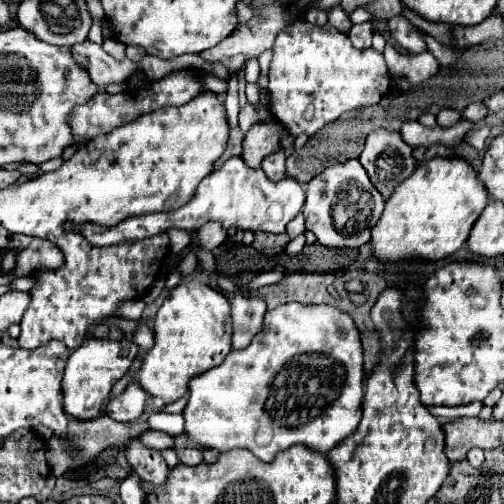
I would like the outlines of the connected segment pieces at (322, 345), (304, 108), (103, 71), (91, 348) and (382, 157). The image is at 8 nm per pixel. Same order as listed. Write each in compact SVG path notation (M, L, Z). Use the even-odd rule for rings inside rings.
M283 303L265 313L263 331L253 337L249 347L231 351L221 365L189 381L189 401L183 409L185 437L219 453L249 449L261 461L275 459L279 451L291 445L307 445L325 455L357 429L361 421L363 381L361 333L349 313L331 305Z
M299 17L277 35L269 67L271 113L293 137L301 133L311 137L347 111L377 105L393 87L381 51L353 47L351 39L329 23L323 27L309 27L307 23Z
M91 41L79 43L79 47L73 47L71 51L75 51L75 59L79 59L83 67L87 67L91 81L101 89L113 83L125 83L127 77L135 71L135 65L129 59L117 61L109 53L105 53L101 45L95 45Z
M95 337L87 339L81 347L77 347L71 353L69 363L65 367L65 375L63 375L65 411L71 417L81 419L81 421L97 417L105 401L109 399L113 385L127 373L135 355L137 355L137 345L133 341L127 341L127 339L111 341L111 339L95 339Z
M375 129L367 135L359 163L385 199L393 193L397 183L415 171L417 165L413 159L413 147L407 145L397 131L387 129Z

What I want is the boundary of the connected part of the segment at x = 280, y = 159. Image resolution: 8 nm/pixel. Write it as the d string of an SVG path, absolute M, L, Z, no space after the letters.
M277 149L273 151L271 155L267 155L261 163L261 169L265 171L265 175L271 179L271 181L279 181L285 177L285 151L283 149Z

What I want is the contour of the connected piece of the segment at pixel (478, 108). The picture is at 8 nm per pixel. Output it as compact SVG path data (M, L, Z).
M471 103L471 105L467 105L467 107L461 111L461 119L469 121L469 123L477 123L477 121L481 121L485 115L487 115L487 109L485 109L483 103Z

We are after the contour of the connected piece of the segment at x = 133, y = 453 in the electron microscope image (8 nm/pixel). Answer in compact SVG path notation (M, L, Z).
M135 439L127 447L127 459L129 459L129 465L139 473L143 481L149 481L157 487L165 487L167 477L169 477L169 467L159 451L143 447Z

